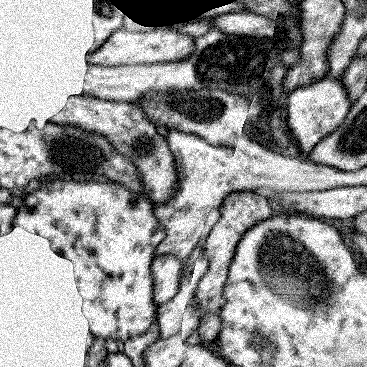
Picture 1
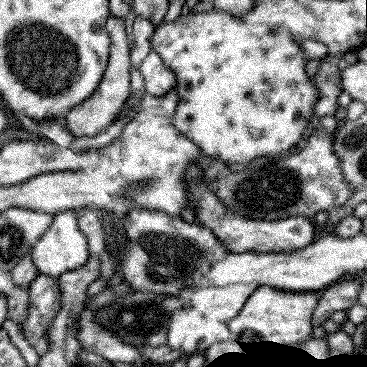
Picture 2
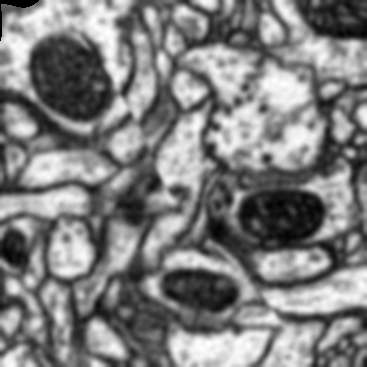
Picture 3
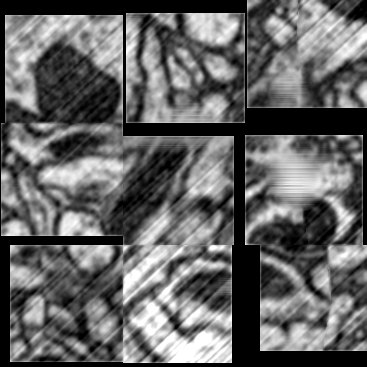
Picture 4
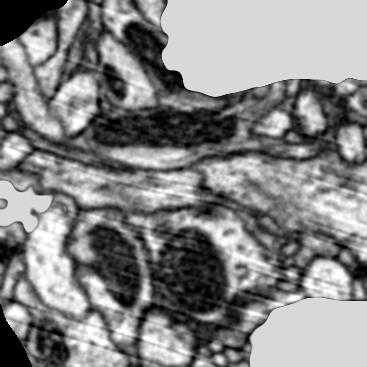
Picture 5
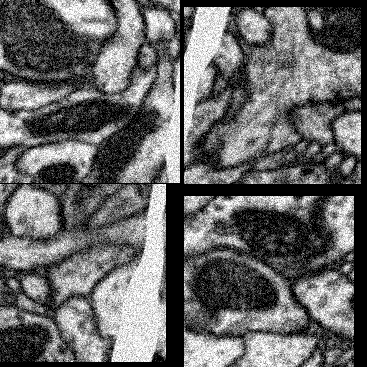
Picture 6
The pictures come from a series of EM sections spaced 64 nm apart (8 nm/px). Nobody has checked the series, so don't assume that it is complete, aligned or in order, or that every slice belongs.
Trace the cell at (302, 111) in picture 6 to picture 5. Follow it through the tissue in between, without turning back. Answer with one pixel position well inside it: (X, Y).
(314, 245)

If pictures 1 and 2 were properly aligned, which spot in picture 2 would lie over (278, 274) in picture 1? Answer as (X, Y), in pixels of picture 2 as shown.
(65, 60)

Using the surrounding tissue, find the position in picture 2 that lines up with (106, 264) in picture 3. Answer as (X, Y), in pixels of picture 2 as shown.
(100, 250)

